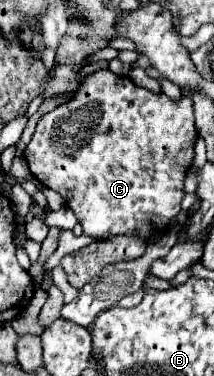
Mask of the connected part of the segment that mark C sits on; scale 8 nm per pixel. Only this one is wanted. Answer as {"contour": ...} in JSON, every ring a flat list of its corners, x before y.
{"contour":[[103,68,83,80,75,100,57,106,37,122,23,158,27,160,31,174,43,186,65,198,65,206,77,214,85,234,97,238,107,234,137,234,149,238,167,230,171,220,181,212,185,194,183,180,193,164,195,140,197,128,189,98,173,102,165,94,153,94,135,86,131,78,117,76]]}

